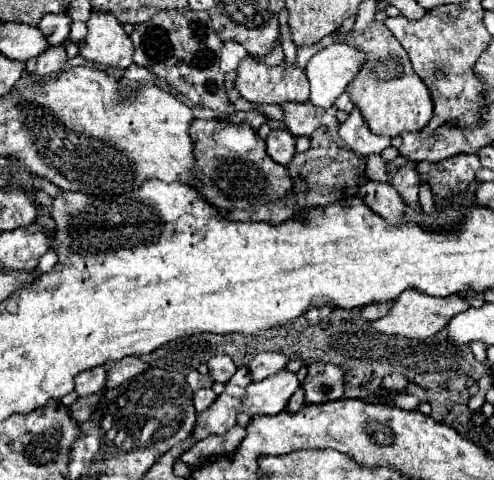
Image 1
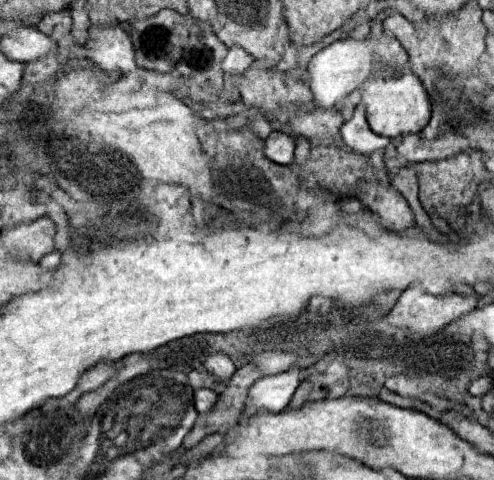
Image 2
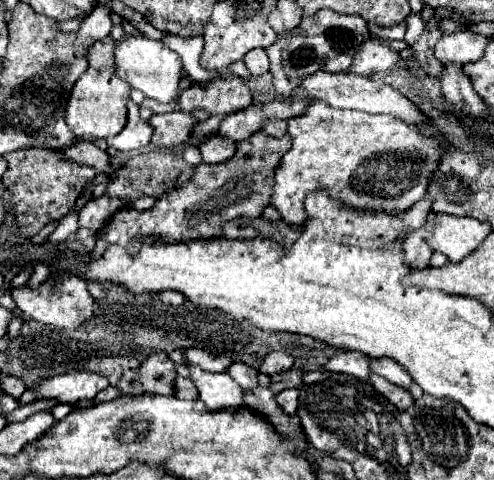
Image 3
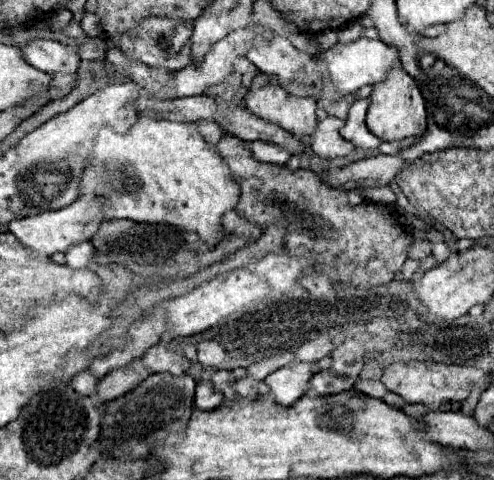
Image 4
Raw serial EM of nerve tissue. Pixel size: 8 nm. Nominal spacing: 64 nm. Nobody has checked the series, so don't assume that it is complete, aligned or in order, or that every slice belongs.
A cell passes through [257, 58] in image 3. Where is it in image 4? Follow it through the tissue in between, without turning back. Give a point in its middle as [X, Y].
[241, 65]

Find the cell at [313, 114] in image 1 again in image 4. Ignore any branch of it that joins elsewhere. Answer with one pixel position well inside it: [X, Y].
[328, 142]

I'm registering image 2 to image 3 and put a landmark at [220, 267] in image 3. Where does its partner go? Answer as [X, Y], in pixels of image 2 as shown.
[273, 267]

